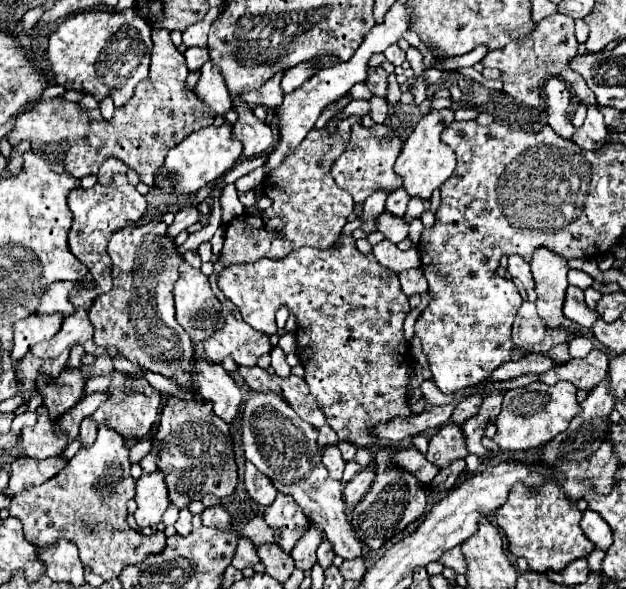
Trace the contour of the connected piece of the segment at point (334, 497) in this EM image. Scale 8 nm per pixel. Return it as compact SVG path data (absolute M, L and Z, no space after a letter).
M249 390L241 412L241 432L245 458L253 462L267 478L271 478L279 492L295 498L303 514L311 518L313 526L321 528L323 538L331 542L333 552L345 560L363 556L361 542L357 540L345 516L345 504L341 496L343 482L327 476L327 470L323 468L321 450L317 446L319 430L313 424L301 420L281 394Z

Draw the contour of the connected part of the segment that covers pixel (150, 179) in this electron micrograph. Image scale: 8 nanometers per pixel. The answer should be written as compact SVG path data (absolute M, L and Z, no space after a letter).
M153 28L153 50L149 72L151 76L135 88L131 100L115 108L111 120L105 120L99 108L83 110L79 102L69 102L57 96L41 100L33 108L33 112L25 112L23 116L19 116L15 120L13 130L7 134L7 140L11 146L29 140L33 150L67 142L69 150L65 158L51 162L51 168L57 174L67 172L73 178L97 174L99 166L113 156L123 160L129 168L137 170L143 184L155 188L155 176L163 170L169 148L175 148L175 144L185 140L195 130L223 124L225 118L211 112L203 102L197 100L193 90L185 88L189 70L183 54L175 48L175 44L169 38L169 30L165 28Z

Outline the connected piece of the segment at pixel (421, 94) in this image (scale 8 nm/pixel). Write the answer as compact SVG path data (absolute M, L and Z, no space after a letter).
M419 76L419 78L413 82L411 92L415 94L415 104L421 104L421 102L427 98L427 84L423 82L423 76Z

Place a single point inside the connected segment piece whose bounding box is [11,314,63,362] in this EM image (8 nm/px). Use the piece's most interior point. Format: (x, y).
(30, 331)

